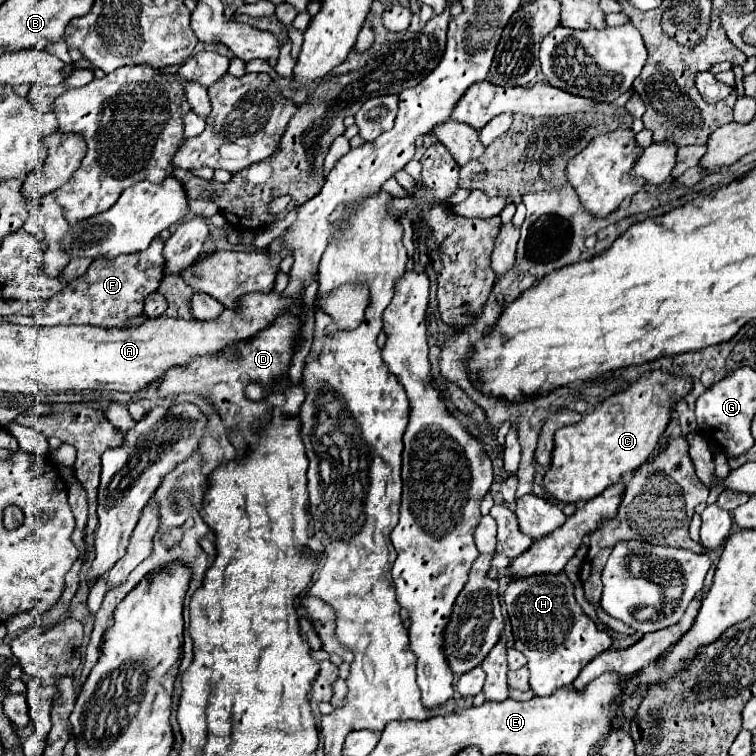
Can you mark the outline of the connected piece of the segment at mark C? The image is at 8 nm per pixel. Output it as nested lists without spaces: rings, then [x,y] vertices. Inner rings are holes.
[[[659,371],[645,373],[625,391],[599,403],[593,413],[583,415],[579,423],[557,429],[551,465],[543,475],[545,493],[561,503],[589,501],[633,473],[655,451],[659,437],[665,433],[671,419],[675,401],[689,389],[689,377],[675,377]],[[657,395],[665,395],[665,405]]]

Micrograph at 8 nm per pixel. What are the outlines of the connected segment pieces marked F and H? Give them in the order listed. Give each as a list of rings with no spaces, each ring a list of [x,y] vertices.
[[[155,237],[145,251],[117,255],[113,259],[97,257],[85,275],[71,281],[63,291],[49,299],[43,313],[33,315],[37,325],[101,325],[117,327],[143,311],[143,299],[157,291],[163,277],[163,239]]]
[[[565,573],[509,581],[505,607],[513,625],[515,649],[519,649],[529,661],[529,683],[535,695],[545,697],[559,687],[571,685],[589,661],[613,645],[611,635],[599,631],[595,621],[583,613],[575,601],[573,583]]]

